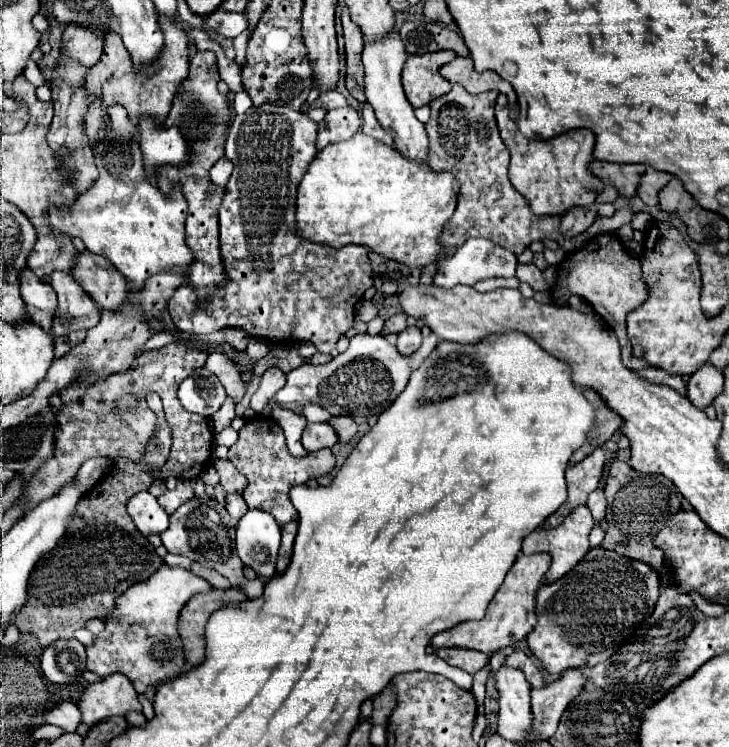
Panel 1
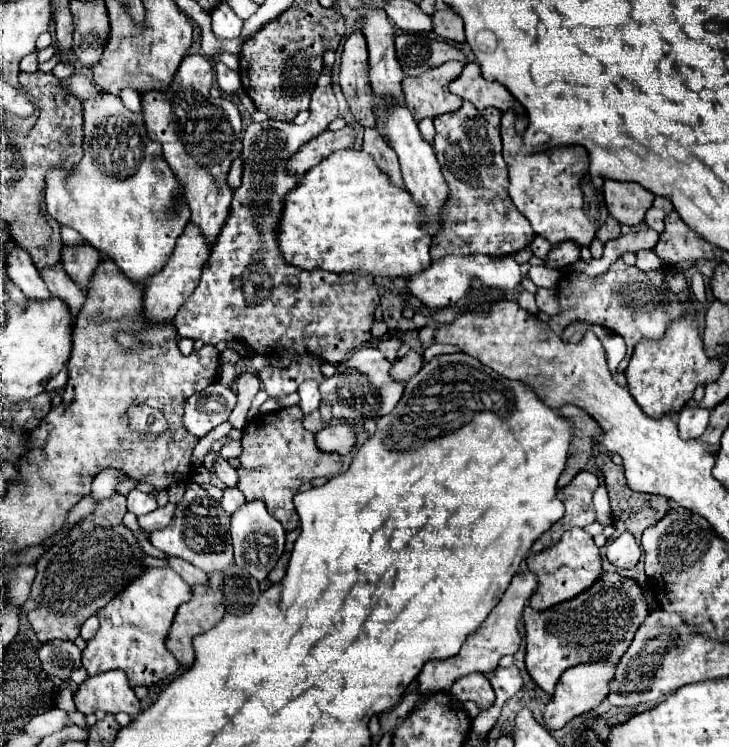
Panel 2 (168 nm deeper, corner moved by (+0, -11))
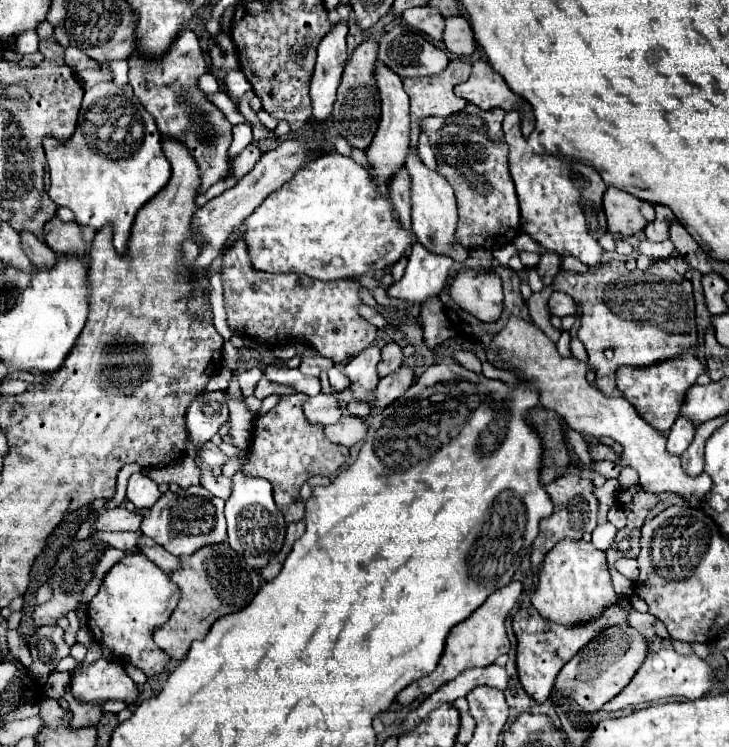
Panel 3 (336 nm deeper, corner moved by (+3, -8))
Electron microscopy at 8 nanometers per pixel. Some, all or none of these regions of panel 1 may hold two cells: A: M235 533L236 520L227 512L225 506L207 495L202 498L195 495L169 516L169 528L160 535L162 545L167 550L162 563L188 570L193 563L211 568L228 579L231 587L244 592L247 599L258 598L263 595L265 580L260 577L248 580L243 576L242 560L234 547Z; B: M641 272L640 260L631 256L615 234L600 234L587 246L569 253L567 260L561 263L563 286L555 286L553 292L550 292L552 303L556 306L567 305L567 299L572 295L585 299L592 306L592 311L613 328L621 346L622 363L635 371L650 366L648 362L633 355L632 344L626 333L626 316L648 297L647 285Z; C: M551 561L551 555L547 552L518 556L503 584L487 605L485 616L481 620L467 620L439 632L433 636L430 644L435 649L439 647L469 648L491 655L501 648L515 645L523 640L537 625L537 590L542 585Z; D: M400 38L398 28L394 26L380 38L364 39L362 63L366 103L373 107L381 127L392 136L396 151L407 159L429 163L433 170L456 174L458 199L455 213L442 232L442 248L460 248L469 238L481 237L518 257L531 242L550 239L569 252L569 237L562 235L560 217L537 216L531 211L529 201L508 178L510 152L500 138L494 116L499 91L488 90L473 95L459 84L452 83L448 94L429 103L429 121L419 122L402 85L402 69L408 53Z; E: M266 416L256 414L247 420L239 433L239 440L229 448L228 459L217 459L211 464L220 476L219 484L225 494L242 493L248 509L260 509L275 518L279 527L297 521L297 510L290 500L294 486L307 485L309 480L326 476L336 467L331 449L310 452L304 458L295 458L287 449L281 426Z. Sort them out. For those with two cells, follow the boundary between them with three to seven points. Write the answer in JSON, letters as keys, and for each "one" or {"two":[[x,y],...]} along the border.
{"A":{"two":[[167,552],[185,555],[193,562]]},"B":"one","C":"one","D":{"two":[[424,123],[427,136],[427,161]]},"E":{"two":[[229,459],[246,480],[246,486],[241,492]]}}

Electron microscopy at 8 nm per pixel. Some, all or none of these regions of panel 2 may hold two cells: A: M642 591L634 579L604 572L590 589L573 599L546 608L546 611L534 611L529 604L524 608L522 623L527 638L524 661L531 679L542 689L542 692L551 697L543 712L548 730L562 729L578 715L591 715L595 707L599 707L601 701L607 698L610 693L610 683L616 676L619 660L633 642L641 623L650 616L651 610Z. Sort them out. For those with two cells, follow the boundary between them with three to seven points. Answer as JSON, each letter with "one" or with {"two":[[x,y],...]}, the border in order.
{"A":{"two":[[617,662],[600,660],[571,666],[556,681],[551,697]]}}

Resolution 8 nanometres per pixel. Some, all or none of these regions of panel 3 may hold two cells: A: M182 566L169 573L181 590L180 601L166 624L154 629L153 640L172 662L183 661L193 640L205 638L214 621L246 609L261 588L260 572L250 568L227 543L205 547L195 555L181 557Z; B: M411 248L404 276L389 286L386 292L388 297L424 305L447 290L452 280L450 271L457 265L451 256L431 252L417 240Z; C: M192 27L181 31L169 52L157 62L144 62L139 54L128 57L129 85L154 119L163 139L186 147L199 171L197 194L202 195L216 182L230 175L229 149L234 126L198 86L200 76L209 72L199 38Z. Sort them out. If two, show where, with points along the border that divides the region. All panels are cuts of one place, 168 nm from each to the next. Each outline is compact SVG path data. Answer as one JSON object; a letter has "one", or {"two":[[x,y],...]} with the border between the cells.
{"A":"one","B":"one","C":"one"}

